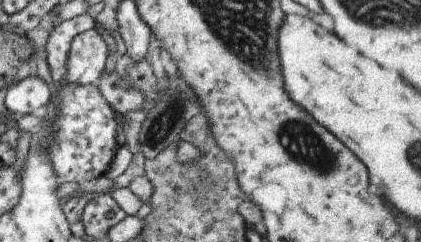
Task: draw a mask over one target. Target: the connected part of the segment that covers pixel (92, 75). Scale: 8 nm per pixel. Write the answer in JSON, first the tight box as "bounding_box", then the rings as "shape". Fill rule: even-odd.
{"bounding_box":[66,29,108,85],"shape":[[[94,29],[72,39],[66,61],[66,84],[97,85],[108,60],[108,44]]]}

